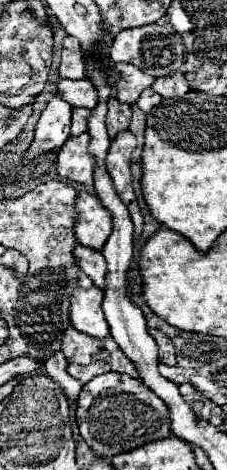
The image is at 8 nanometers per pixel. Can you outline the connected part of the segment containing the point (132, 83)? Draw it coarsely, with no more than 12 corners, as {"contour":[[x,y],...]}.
{"contour":[[127,62],[115,66],[121,72],[117,100],[133,104],[155,78]]}

